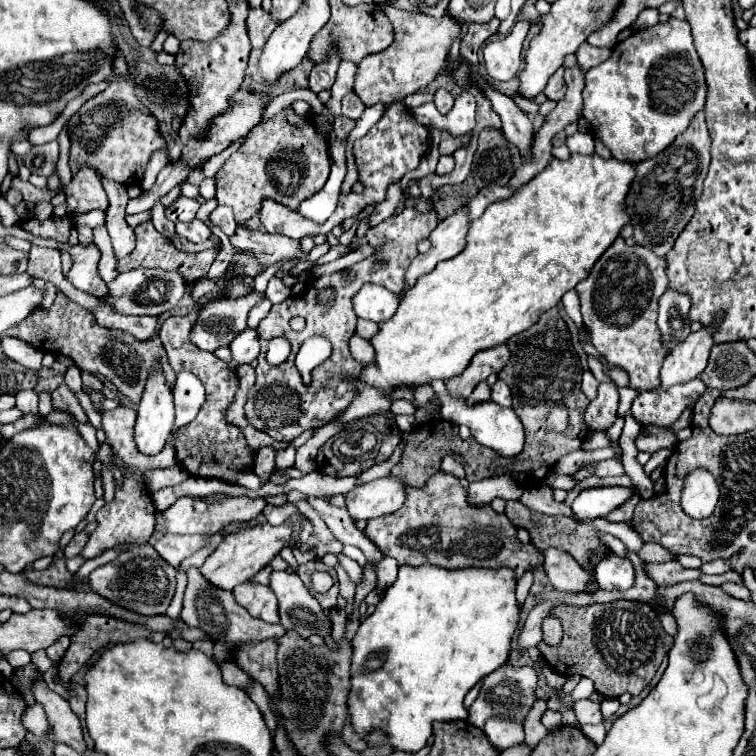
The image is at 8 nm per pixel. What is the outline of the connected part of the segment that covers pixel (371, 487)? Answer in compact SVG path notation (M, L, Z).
M383 476L347 492L347 510L353 520L371 520L399 510L407 484L399 476Z

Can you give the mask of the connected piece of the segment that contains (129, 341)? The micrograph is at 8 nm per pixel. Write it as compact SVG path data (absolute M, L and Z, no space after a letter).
M57 290L53 306L49 310L35 308L25 320L21 320L17 326L9 328L7 336L19 338L19 340L35 346L41 352L57 352L57 354L69 356L77 364L79 370L87 370L91 374L105 376L109 382L113 382L117 386L117 390L123 396L127 396L135 406L141 400L141 394L143 394L145 382L151 374L151 368L155 368L157 364L163 368L167 386L173 388L173 384L175 384L175 372L167 362L165 348L157 334L153 334L149 340L141 342L123 330L103 328L95 322L91 312L87 312L79 304L71 302L59 290Z

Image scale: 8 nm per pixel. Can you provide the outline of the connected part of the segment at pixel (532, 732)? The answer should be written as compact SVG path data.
M537 700L533 704L533 708L529 710L527 718L525 718L525 724L523 724L523 728L525 728L525 744L531 746L531 748L535 748L535 744L539 744L543 734L547 734L547 728L541 724L541 716L543 716L545 710L547 708L541 708L541 700Z

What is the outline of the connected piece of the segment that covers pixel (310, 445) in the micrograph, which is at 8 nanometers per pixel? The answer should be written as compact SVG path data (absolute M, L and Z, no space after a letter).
M331 422L323 428L319 428L319 432L315 432L301 448L297 448L297 460L295 460L295 468L301 470L303 474L309 474L313 470L317 470L317 464L315 464L315 456L317 456L317 450L321 448L323 442L327 442L331 436L339 434L345 430L345 424L343 422Z

